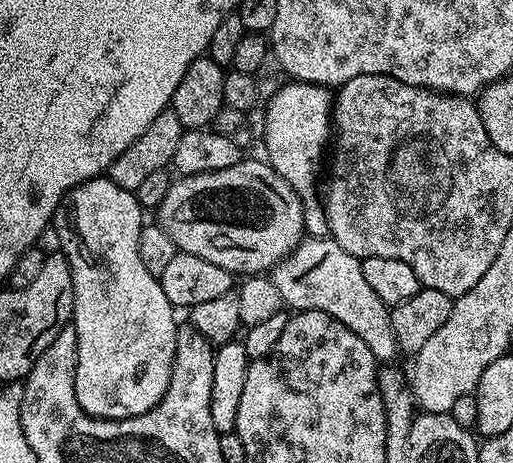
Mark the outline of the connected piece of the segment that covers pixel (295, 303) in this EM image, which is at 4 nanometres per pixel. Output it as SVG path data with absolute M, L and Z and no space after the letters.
M331 236L323 238L305 237L288 257L272 267L270 277L284 306L293 311L317 310L334 316L350 332L357 334L370 348L377 363L392 364L397 360L398 347L394 336L392 312L385 302L378 300L370 289L366 276L362 276L362 261L339 246Z

